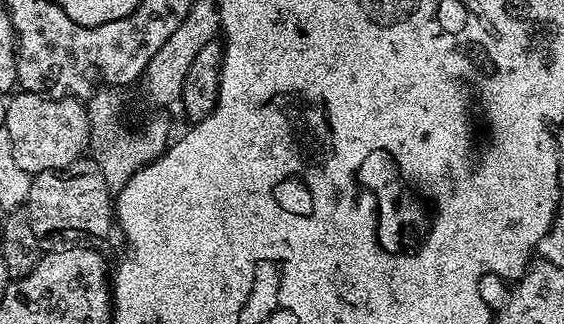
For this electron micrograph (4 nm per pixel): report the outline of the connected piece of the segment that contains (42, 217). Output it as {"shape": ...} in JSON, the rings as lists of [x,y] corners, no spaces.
{"shape":[[[78,159],[66,169],[52,169],[34,176],[23,212],[29,218],[31,231],[42,239],[56,233],[82,233],[85,237],[105,237],[115,225],[115,201],[96,160]]]}

